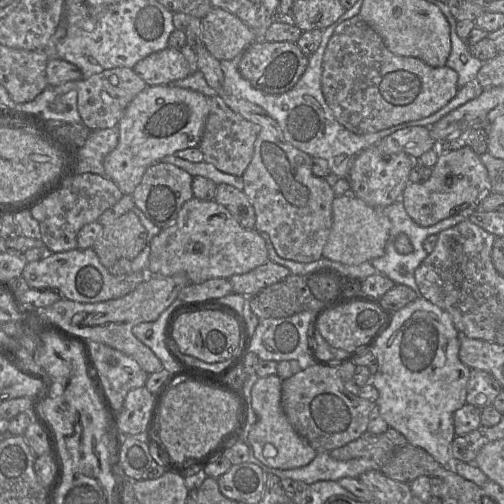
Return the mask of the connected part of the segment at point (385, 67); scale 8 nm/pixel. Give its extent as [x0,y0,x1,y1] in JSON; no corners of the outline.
[321,15,459,135]

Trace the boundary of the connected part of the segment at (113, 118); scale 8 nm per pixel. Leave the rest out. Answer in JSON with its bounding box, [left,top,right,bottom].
[48,67,147,131]

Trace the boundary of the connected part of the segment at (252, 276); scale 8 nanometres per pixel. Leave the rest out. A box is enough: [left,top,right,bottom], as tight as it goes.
[229,260,290,296]

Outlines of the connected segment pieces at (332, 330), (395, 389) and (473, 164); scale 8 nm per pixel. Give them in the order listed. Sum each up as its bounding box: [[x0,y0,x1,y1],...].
[[318,302,386,351],[371,296,470,465],[401,147,492,227]]

